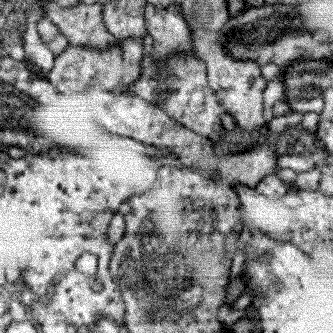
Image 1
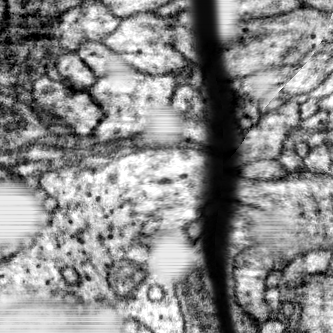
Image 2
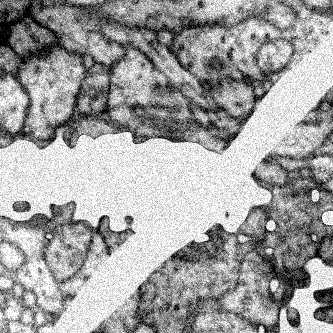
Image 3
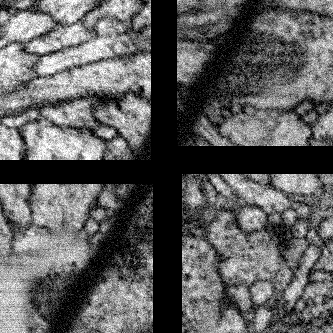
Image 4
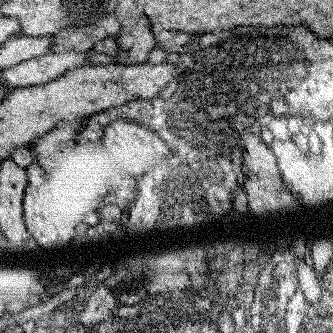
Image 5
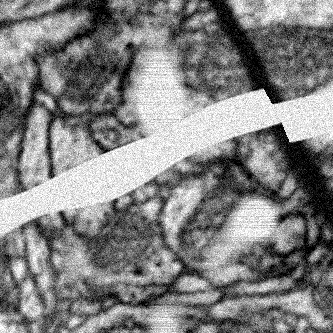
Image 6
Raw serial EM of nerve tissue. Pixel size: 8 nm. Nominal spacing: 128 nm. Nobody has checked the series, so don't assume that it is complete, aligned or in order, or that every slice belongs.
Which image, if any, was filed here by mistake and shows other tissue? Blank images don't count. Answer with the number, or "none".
none

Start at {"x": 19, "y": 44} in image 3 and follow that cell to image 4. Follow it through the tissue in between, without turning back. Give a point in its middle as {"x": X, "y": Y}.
{"x": 77, "y": 115}

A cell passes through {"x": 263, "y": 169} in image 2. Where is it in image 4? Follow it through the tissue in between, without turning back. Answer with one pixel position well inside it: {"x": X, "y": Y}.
{"x": 252, "y": 219}

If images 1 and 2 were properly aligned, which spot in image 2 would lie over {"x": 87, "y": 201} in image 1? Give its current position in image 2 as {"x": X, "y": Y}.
{"x": 133, "y": 211}

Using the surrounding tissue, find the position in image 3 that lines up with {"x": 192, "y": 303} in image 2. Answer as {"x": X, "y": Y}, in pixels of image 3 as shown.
{"x": 154, "y": 293}

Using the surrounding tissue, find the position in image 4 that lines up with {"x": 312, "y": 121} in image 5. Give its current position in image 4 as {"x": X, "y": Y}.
{"x": 326, "y": 111}

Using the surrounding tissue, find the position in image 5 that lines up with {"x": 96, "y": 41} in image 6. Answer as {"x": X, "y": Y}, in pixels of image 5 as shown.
{"x": 70, "y": 116}

